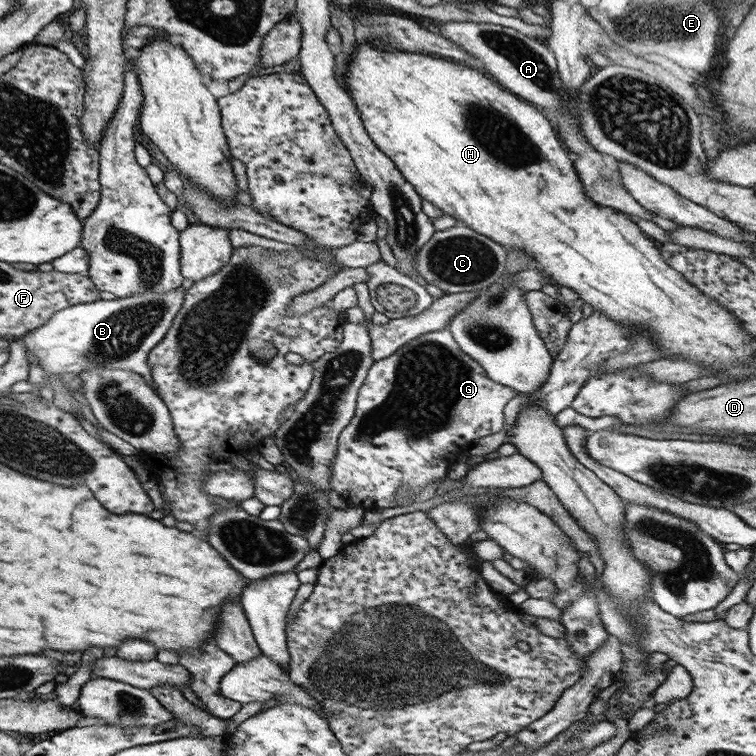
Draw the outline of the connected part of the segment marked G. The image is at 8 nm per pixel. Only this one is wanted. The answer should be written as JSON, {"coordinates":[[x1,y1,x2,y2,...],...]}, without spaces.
{"coordinates":[[445,328,435,332,427,332,414,338,407,342,407,344,401,346,401,348,397,348,397,351,393,352,393,355,375,361,368,369,366,378,363,380,355,399,355,414,353,414,353,418,351,418,349,424,341,430,337,437,335,454,329,465,331,474,331,476,329,476,329,489,344,499,347,506,361,507,364,510,375,510,376,507,395,507,395,495,399,487,405,489,407,493,418,494,420,490,425,488,430,482,443,482,447,476,450,465,456,460,459,454,463,453,463,451,471,445,473,440,481,438,482,436,489,436,489,434,501,430,501,426,503,426,504,422,503,408,505,408,507,402,516,394,519,394,519,392,491,381,487,375,485,375,483,368,457,347,449,329]]}

